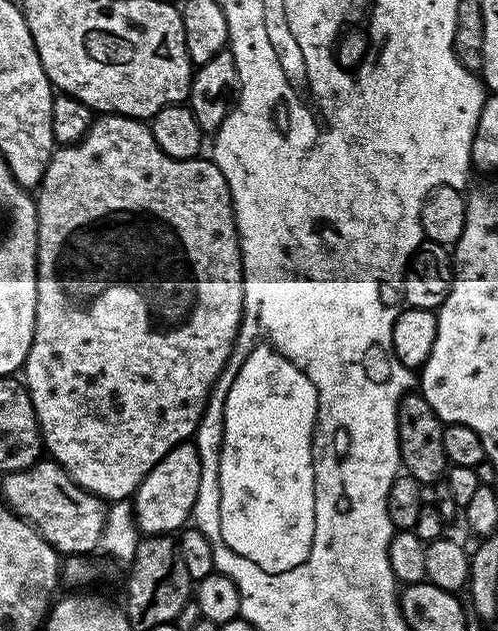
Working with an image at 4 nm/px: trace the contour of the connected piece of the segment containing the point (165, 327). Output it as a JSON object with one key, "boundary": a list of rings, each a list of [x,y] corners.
{"boundary":[[[99,114],[88,133],[80,142],[73,145],[62,145],[55,150],[50,158],[48,169],[44,173],[42,182],[36,188],[36,202],[38,205],[38,284],[36,285],[36,325],[32,345],[28,349],[28,357],[24,368],[24,382],[28,393],[32,397],[32,405],[36,409],[38,418],[38,430],[42,432],[42,442],[49,458],[61,465],[84,489],[92,494],[99,495],[101,499],[113,501],[113,499],[129,500],[135,489],[148,477],[148,473],[169,453],[173,447],[187,442],[197,432],[198,423],[202,420],[202,414],[206,412],[206,403],[210,400],[210,391],[214,388],[214,382],[222,375],[226,363],[230,360],[230,354],[234,343],[240,337],[240,330],[244,326],[242,306],[244,305],[244,285],[242,284],[242,246],[238,244],[238,226],[234,220],[234,202],[230,200],[228,181],[224,181],[224,173],[206,157],[196,159],[177,159],[168,157],[160,145],[156,145],[156,137],[152,137],[149,122],[124,117],[123,115]]]}

